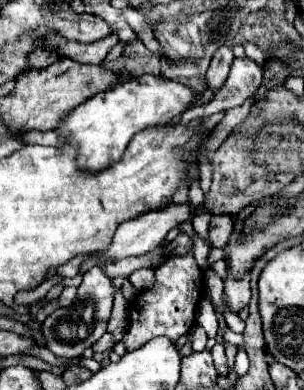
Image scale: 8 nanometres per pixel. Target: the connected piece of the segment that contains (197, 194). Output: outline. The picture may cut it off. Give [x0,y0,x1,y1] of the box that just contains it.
[189,180,203,206]

